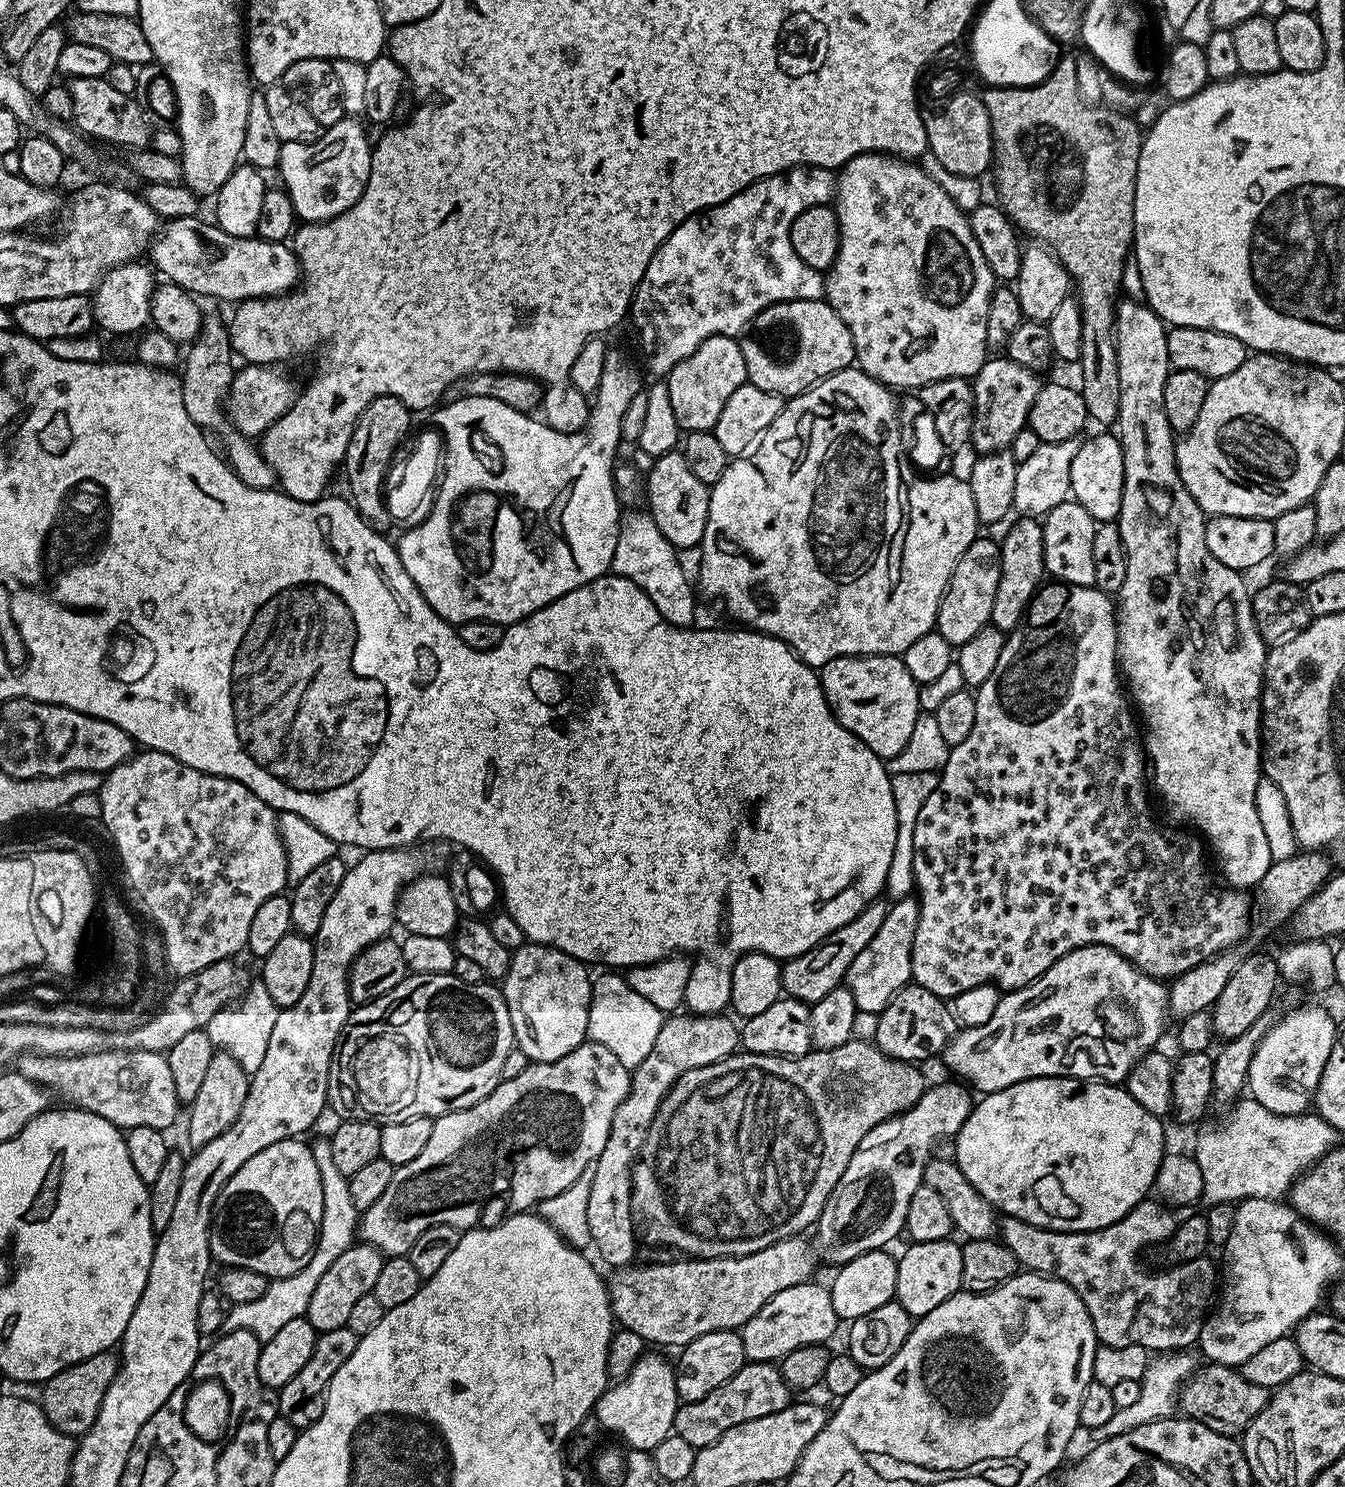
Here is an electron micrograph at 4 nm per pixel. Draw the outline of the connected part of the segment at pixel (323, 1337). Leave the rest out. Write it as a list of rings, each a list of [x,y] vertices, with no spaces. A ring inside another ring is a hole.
[[[347,1327],[319,1333],[314,1342],[314,1354],[310,1354],[306,1366],[302,1366],[302,1370],[298,1370],[298,1374],[294,1374],[294,1378],[290,1378],[286,1386],[279,1388],[278,1415],[286,1418],[286,1422],[290,1422],[290,1426],[294,1426],[297,1430],[314,1426],[314,1422],[322,1418],[322,1410],[326,1410],[328,1387],[334,1374],[338,1374],[338,1369],[346,1362],[346,1358],[354,1354],[359,1341],[360,1337]]]

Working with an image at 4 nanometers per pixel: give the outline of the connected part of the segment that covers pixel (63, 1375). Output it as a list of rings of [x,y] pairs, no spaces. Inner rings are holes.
[[[115,1351],[99,1352],[44,1381],[38,1403],[43,1408],[46,1418],[62,1434],[79,1438],[94,1426],[94,1418],[98,1418],[98,1410],[102,1406],[102,1398],[106,1398],[106,1390],[110,1390],[110,1382],[120,1369],[120,1357]]]

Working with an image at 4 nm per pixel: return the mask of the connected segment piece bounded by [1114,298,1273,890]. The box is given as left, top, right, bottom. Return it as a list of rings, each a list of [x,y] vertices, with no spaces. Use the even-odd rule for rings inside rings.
[[[1124,298],[1124,299],[1121,299],[1121,300],[1120,300],[1120,301],[1119,301],[1119,303],[1117,303],[1117,305],[1116,305],[1116,327],[1115,327],[1115,329],[1114,329],[1114,335],[1115,335],[1115,338],[1116,338],[1116,357],[1117,357],[1117,358],[1118,358],[1118,386],[1119,386],[1119,387],[1120,387],[1120,401],[1119,401],[1119,402],[1118,402],[1118,418],[1117,418],[1117,420],[1116,420],[1116,422],[1115,422],[1115,427],[1116,427],[1116,428],[1117,428],[1117,429],[1118,429],[1118,435],[1119,435],[1119,437],[1120,437],[1120,445],[1121,445],[1121,446],[1122,446],[1122,458],[1123,458],[1123,459],[1124,459],[1124,485],[1123,485],[1123,486],[1122,486],[1122,502],[1121,502],[1121,503],[1120,503],[1120,515],[1119,515],[1119,517],[1118,517],[1118,523],[1119,523],[1119,525],[1120,525],[1120,533],[1121,533],[1121,534],[1122,534],[1122,546],[1123,546],[1123,547],[1124,547],[1124,553],[1125,553],[1125,554],[1126,554],[1126,582],[1122,582],[1122,586],[1121,586],[1121,587],[1120,587],[1120,590],[1119,590],[1119,593],[1118,593],[1118,603],[1117,603],[1117,604],[1116,604],[1116,654],[1117,654],[1117,657],[1118,657],[1118,667],[1119,667],[1119,669],[1120,669],[1120,671],[1121,671],[1121,673],[1122,673],[1122,676],[1123,676],[1123,679],[1124,679],[1124,680],[1125,680],[1125,681],[1126,681],[1126,688],[1127,688],[1127,691],[1128,691],[1128,692],[1129,692],[1129,693],[1130,693],[1130,700],[1131,700],[1131,703],[1132,703],[1132,704],[1133,704],[1133,705],[1134,705],[1134,708],[1135,708],[1135,711],[1136,711],[1136,712],[1137,712],[1137,713],[1138,713],[1138,716],[1139,716],[1139,719],[1140,719],[1140,720],[1141,720],[1141,721],[1142,721],[1142,724],[1143,724],[1143,720],[1142,720],[1142,719],[1144,719],[1144,724],[1145,724],[1145,726],[1146,726],[1146,727],[1148,727],[1148,733],[1147,733],[1147,732],[1146,732],[1146,731],[1145,731],[1145,732],[1144,732],[1144,733],[1143,733],[1143,736],[1142,736],[1142,747],[1143,747],[1143,749],[1144,749],[1144,751],[1145,751],[1145,753],[1146,753],[1146,756],[1147,756],[1147,759],[1148,759],[1148,760],[1149,760],[1149,761],[1150,761],[1150,772],[1151,772],[1151,776],[1150,776],[1150,780],[1151,780],[1151,783],[1152,783],[1152,784],[1153,784],[1153,785],[1154,785],[1154,788],[1155,788],[1155,791],[1156,791],[1156,788],[1157,788],[1157,790],[1158,790],[1158,791],[1160,791],[1160,800],[1161,800],[1161,802],[1162,802],[1162,803],[1164,803],[1164,804],[1165,804],[1165,806],[1166,806],[1166,807],[1168,807],[1168,812],[1169,812],[1169,814],[1170,814],[1170,815],[1172,815],[1172,816],[1173,816],[1173,818],[1174,818],[1174,819],[1176,819],[1176,820],[1189,820],[1189,822],[1190,822],[1190,823],[1192,823],[1192,824],[1193,824],[1193,826],[1194,826],[1194,827],[1196,827],[1196,828],[1197,828],[1197,830],[1196,830],[1196,829],[1195,829],[1195,831],[1196,831],[1196,832],[1197,832],[1197,833],[1199,833],[1199,835],[1200,835],[1200,836],[1201,836],[1201,837],[1203,837],[1203,839],[1204,839],[1204,840],[1205,840],[1205,841],[1206,841],[1206,844],[1207,844],[1207,847],[1208,847],[1208,848],[1209,848],[1209,849],[1211,849],[1211,851],[1212,851],[1212,848],[1213,848],[1213,850],[1214,850],[1214,851],[1216,851],[1216,852],[1217,852],[1217,856],[1216,856],[1216,860],[1217,860],[1217,862],[1218,862],[1218,863],[1220,863],[1220,868],[1221,868],[1221,870],[1222,870],[1222,871],[1224,871],[1224,876],[1225,876],[1225,878],[1226,878],[1226,879],[1228,879],[1228,880],[1229,880],[1229,882],[1230,882],[1230,883],[1232,883],[1232,884],[1229,884],[1229,885],[1231,885],[1231,887],[1232,887],[1232,888],[1233,888],[1233,889],[1236,889],[1236,890],[1248,890],[1248,889],[1244,889],[1244,888],[1252,888],[1252,889],[1255,889],[1255,888],[1256,888],[1256,887],[1257,887],[1257,886],[1258,886],[1258,885],[1260,885],[1260,883],[1261,883],[1261,882],[1262,882],[1262,878],[1266,878],[1266,870],[1270,870],[1270,866],[1271,866],[1271,865],[1272,865],[1272,861],[1273,861],[1273,858],[1272,858],[1272,855],[1271,855],[1271,854],[1270,854],[1270,845],[1269,845],[1269,844],[1267,844],[1267,842],[1266,842],[1266,834],[1265,834],[1265,832],[1263,832],[1263,831],[1262,831],[1262,822],[1261,822],[1261,820],[1259,820],[1259,819],[1258,819],[1258,806],[1257,806],[1257,805],[1256,805],[1256,787],[1257,787],[1257,786],[1258,786],[1258,782],[1259,782],[1259,781],[1260,781],[1260,780],[1261,780],[1261,779],[1262,779],[1262,741],[1261,741],[1261,739],[1260,739],[1260,730],[1261,730],[1261,727],[1260,727],[1260,694],[1261,694],[1261,691],[1262,691],[1262,685],[1263,685],[1263,683],[1264,683],[1264,658],[1265,658],[1265,655],[1266,655],[1266,645],[1265,645],[1265,643],[1264,643],[1264,639],[1263,639],[1263,638],[1262,638],[1262,634],[1261,634],[1261,633],[1260,633],[1260,631],[1259,631],[1259,630],[1258,630],[1258,626],[1257,626],[1257,625],[1256,625],[1256,623],[1255,623],[1255,622],[1254,622],[1254,610],[1253,610],[1253,609],[1252,609],[1252,592],[1251,592],[1251,591],[1250,591],[1250,587],[1249,587],[1249,588],[1248,588],[1248,584],[1247,584],[1247,582],[1246,582],[1246,581],[1244,581],[1244,580],[1247,580],[1247,579],[1245,579],[1245,577],[1244,577],[1244,576],[1243,576],[1243,575],[1241,575],[1241,573],[1238,573],[1238,572],[1235,572],[1235,571],[1234,571],[1234,570],[1230,570],[1230,566],[1222,566],[1222,562],[1218,562],[1218,558],[1214,558],[1214,554],[1210,554],[1210,550],[1206,550],[1206,530],[1205,530],[1205,529],[1204,529],[1204,525],[1205,525],[1205,523],[1206,523],[1206,517],[1205,517],[1205,515],[1204,515],[1204,511],[1202,511],[1202,509],[1200,509],[1200,507],[1199,507],[1199,506],[1198,506],[1198,502],[1194,502],[1194,498],[1193,498],[1193,497],[1192,497],[1192,495],[1191,495],[1191,494],[1190,494],[1190,490],[1186,490],[1186,486],[1185,486],[1185,485],[1184,485],[1184,483],[1183,483],[1183,482],[1182,482],[1182,478],[1181,478],[1181,477],[1180,477],[1180,475],[1179,475],[1179,474],[1178,474],[1178,466],[1177,466],[1177,465],[1176,465],[1176,442],[1177,442],[1177,437],[1176,437],[1176,436],[1175,436],[1175,435],[1174,435],[1174,433],[1173,433],[1173,431],[1172,431],[1172,427],[1171,427],[1171,426],[1170,426],[1170,422],[1169,422],[1169,421],[1168,421],[1168,419],[1167,419],[1167,418],[1166,418],[1166,406],[1165,406],[1165,405],[1164,405],[1164,403],[1163,403],[1163,402],[1162,402],[1162,390],[1163,390],[1163,389],[1164,389],[1164,388],[1165,388],[1165,386],[1166,386],[1166,378],[1167,378],[1167,377],[1168,377],[1168,373],[1169,373],[1169,371],[1170,371],[1170,365],[1169,365],[1169,363],[1168,363],[1168,333],[1167,333],[1167,331],[1166,331],[1166,325],[1165,325],[1165,323],[1164,323],[1164,321],[1163,321],[1163,320],[1161,320],[1161,318],[1160,318],[1160,315],[1159,315],[1159,314],[1157,314],[1157,312],[1154,312],[1154,311],[1152,311],[1152,309],[1151,309],[1151,308],[1149,308],[1149,307],[1147,307],[1147,306],[1145,306],[1145,305],[1144,305],[1144,304],[1143,304],[1143,303],[1141,303],[1141,301],[1139,301],[1139,300],[1131,300],[1131,299],[1129,299],[1129,298]]]

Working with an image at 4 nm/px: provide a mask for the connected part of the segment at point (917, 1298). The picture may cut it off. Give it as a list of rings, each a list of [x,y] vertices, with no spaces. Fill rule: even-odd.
[[[949,1238],[938,1242],[912,1242],[904,1253],[899,1253],[896,1261],[898,1282],[896,1283],[895,1303],[902,1306],[913,1318],[930,1314],[934,1306],[942,1306],[946,1298],[961,1291],[962,1247]]]

